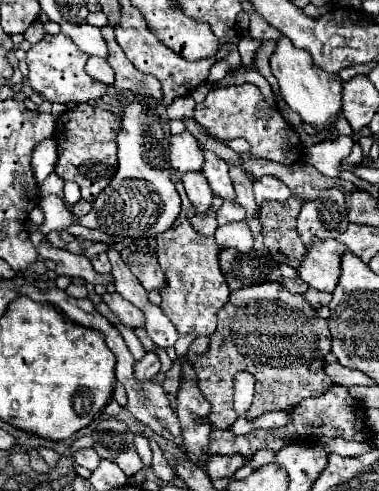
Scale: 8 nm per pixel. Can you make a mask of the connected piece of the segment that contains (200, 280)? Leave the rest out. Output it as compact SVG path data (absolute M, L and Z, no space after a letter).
M189 220L173 226L157 236L157 260L165 272L165 286L161 288L161 308L175 324L179 340L175 342L177 356L187 354L195 336L209 336L217 328L217 312L229 300L229 286L219 270L219 248L213 236L201 236L193 230Z

